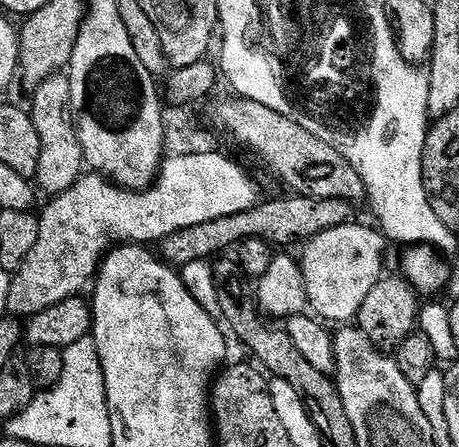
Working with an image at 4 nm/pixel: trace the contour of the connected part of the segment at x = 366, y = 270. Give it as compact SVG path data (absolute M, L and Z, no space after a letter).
M352 222L319 234L302 249L300 257L303 284L306 286L308 305L322 321L345 324L359 315L359 310L369 291L383 274L383 250L387 246L383 234Z

